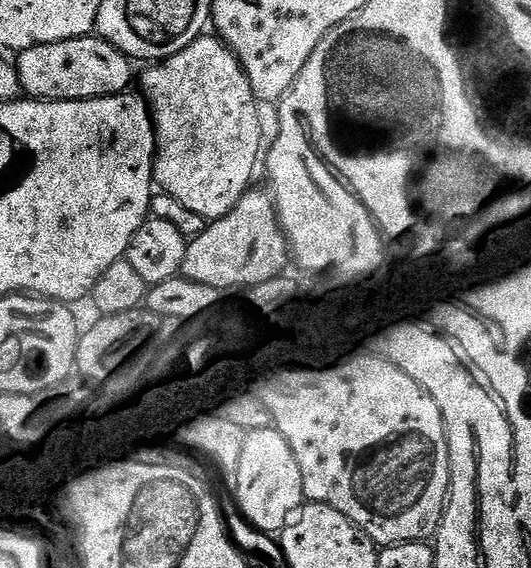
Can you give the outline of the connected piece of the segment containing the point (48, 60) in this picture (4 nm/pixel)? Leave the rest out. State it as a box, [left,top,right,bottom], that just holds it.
[17,36,134,102]

